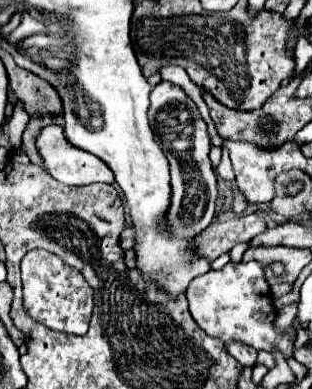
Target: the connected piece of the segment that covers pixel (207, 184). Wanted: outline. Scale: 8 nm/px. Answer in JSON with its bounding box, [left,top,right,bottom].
[148,82,216,236]

